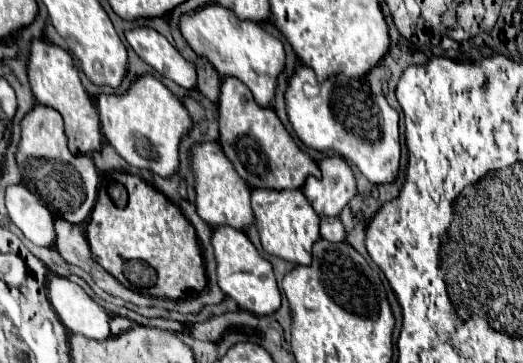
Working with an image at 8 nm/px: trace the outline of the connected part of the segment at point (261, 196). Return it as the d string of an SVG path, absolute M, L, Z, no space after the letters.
M253 189L251 205L255 211L263 249L289 263L311 265L311 247L321 237L321 233L319 233L319 215L313 211L303 191L301 189L285 189L285 191Z

